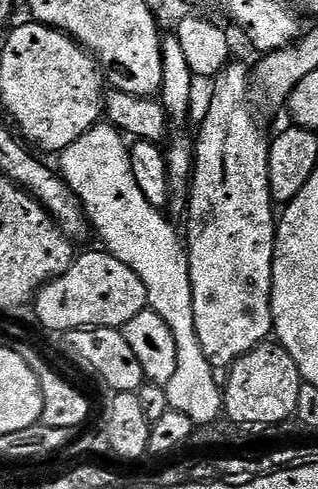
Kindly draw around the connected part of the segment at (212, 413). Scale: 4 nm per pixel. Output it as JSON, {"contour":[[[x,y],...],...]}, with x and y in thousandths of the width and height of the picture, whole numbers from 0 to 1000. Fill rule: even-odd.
{"contour":[[[346,254],[296,258],[280,270],[267,270],[267,278],[230,286],[230,294],[217,294],[217,303],[204,303],[182,317],[179,348],[245,405],[277,456],[296,474],[302,470],[311,476],[333,517],[381,532],[381,540],[418,548],[418,556],[431,556],[443,581],[456,581],[469,632],[494,638],[494,646],[506,646],[506,654],[531,663],[531,679],[544,679],[544,697],[557,703],[557,753],[519,791],[528,832],[594,851],[594,859],[610,863],[616,873],[651,871],[660,863],[692,861],[704,845],[701,800],[692,775],[689,781],[676,775],[679,759],[657,744],[645,720],[632,720],[632,695],[619,695],[619,667],[607,663],[607,581],[594,564],[582,487],[566,472],[560,479],[538,464],[541,448],[503,423],[469,417],[469,409],[456,409],[456,399],[443,395],[443,384],[431,384],[431,366],[421,364],[412,342],[412,309],[403,292],[387,288],[390,276],[358,258]]]}

